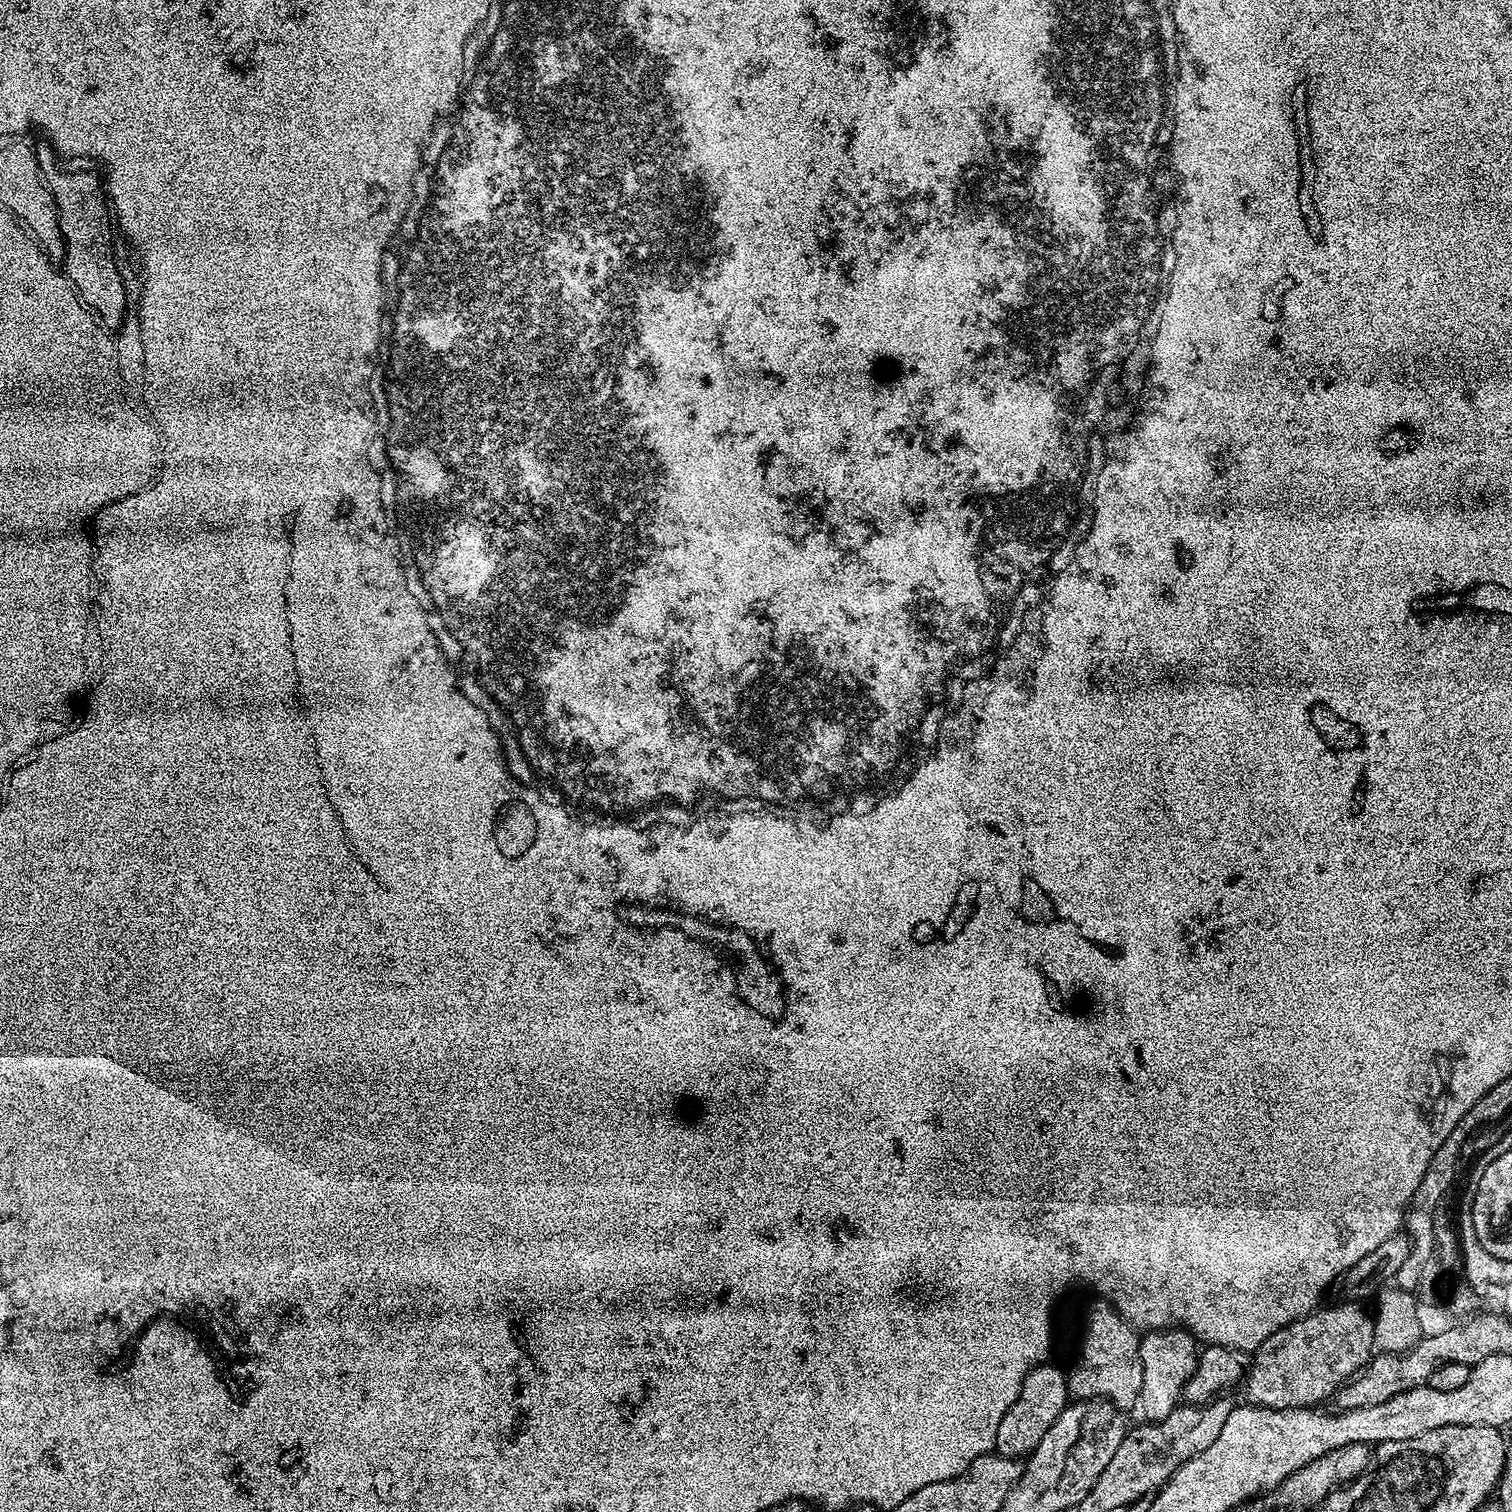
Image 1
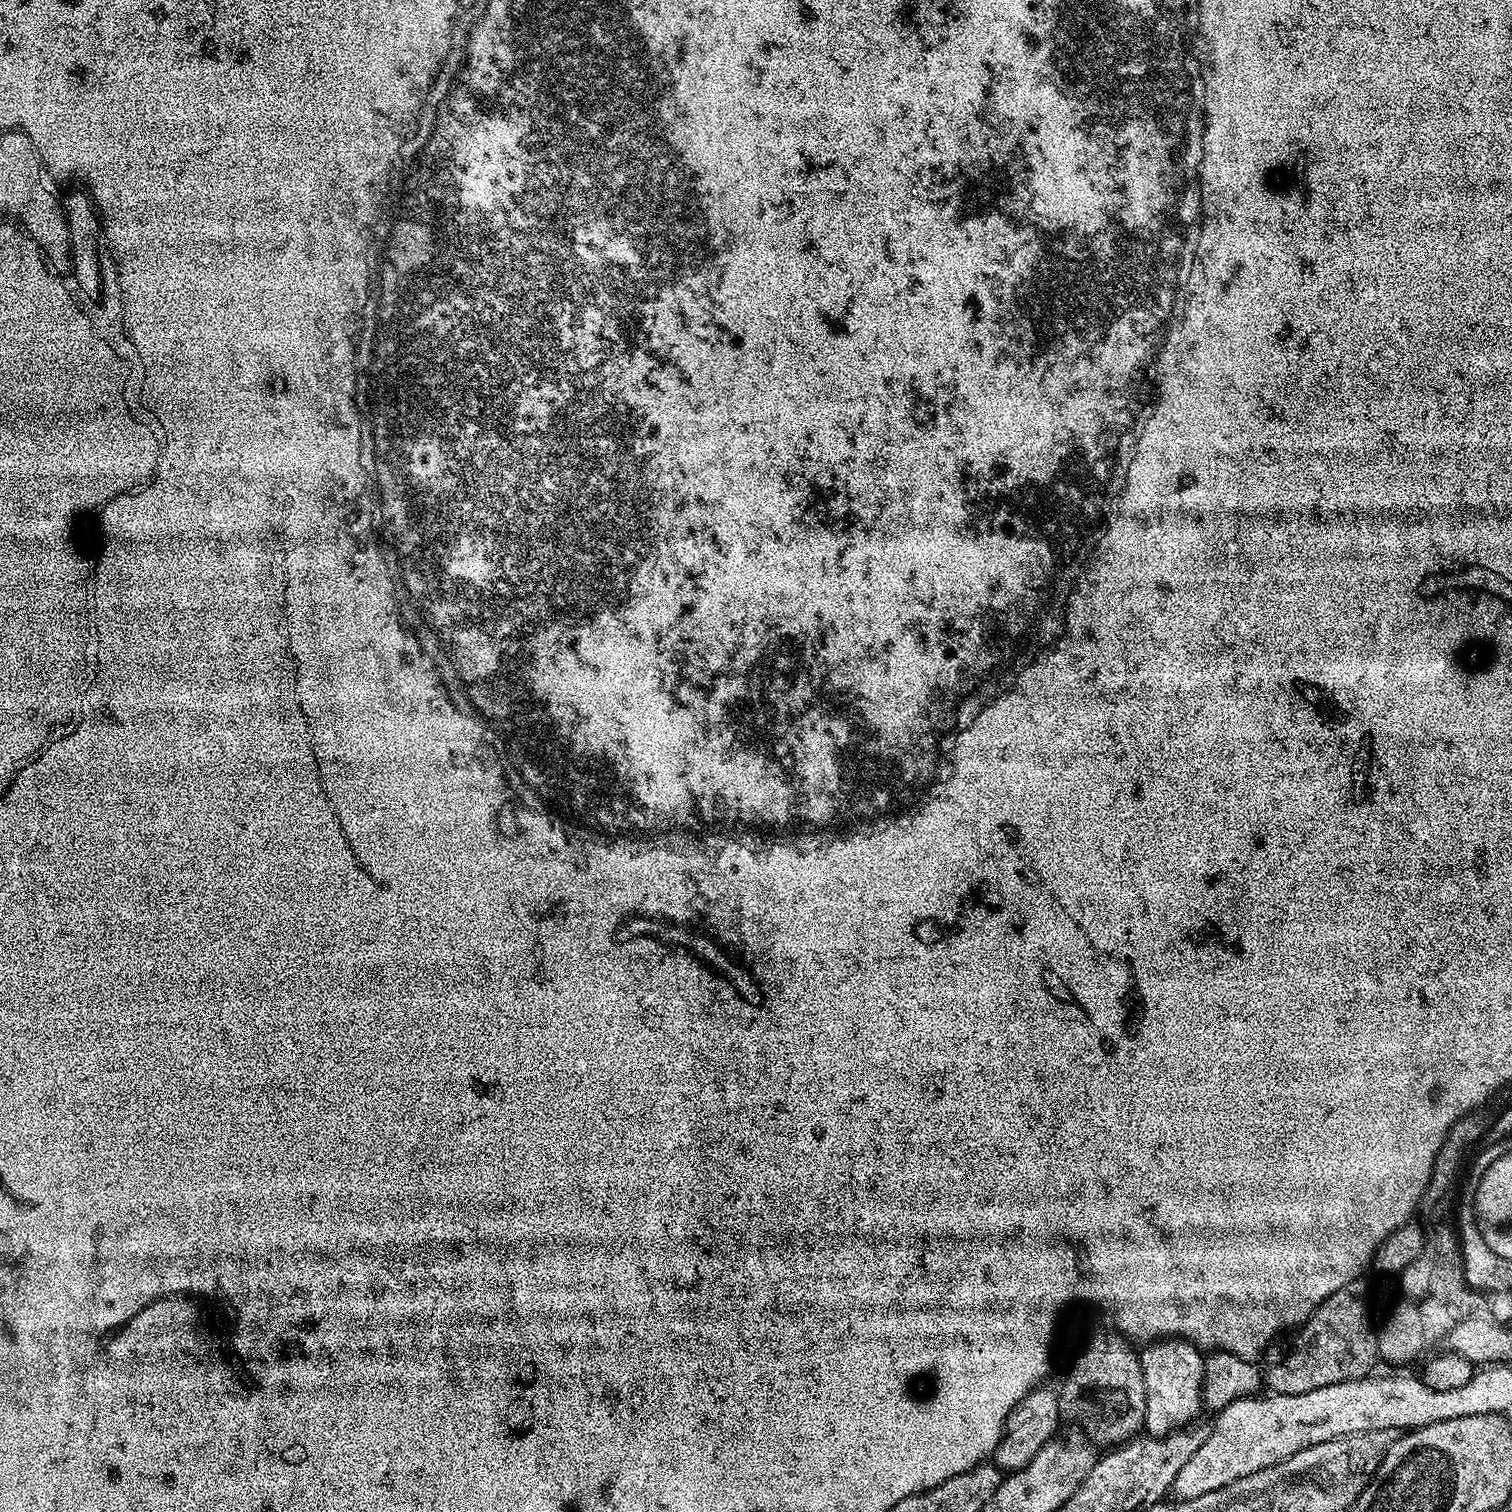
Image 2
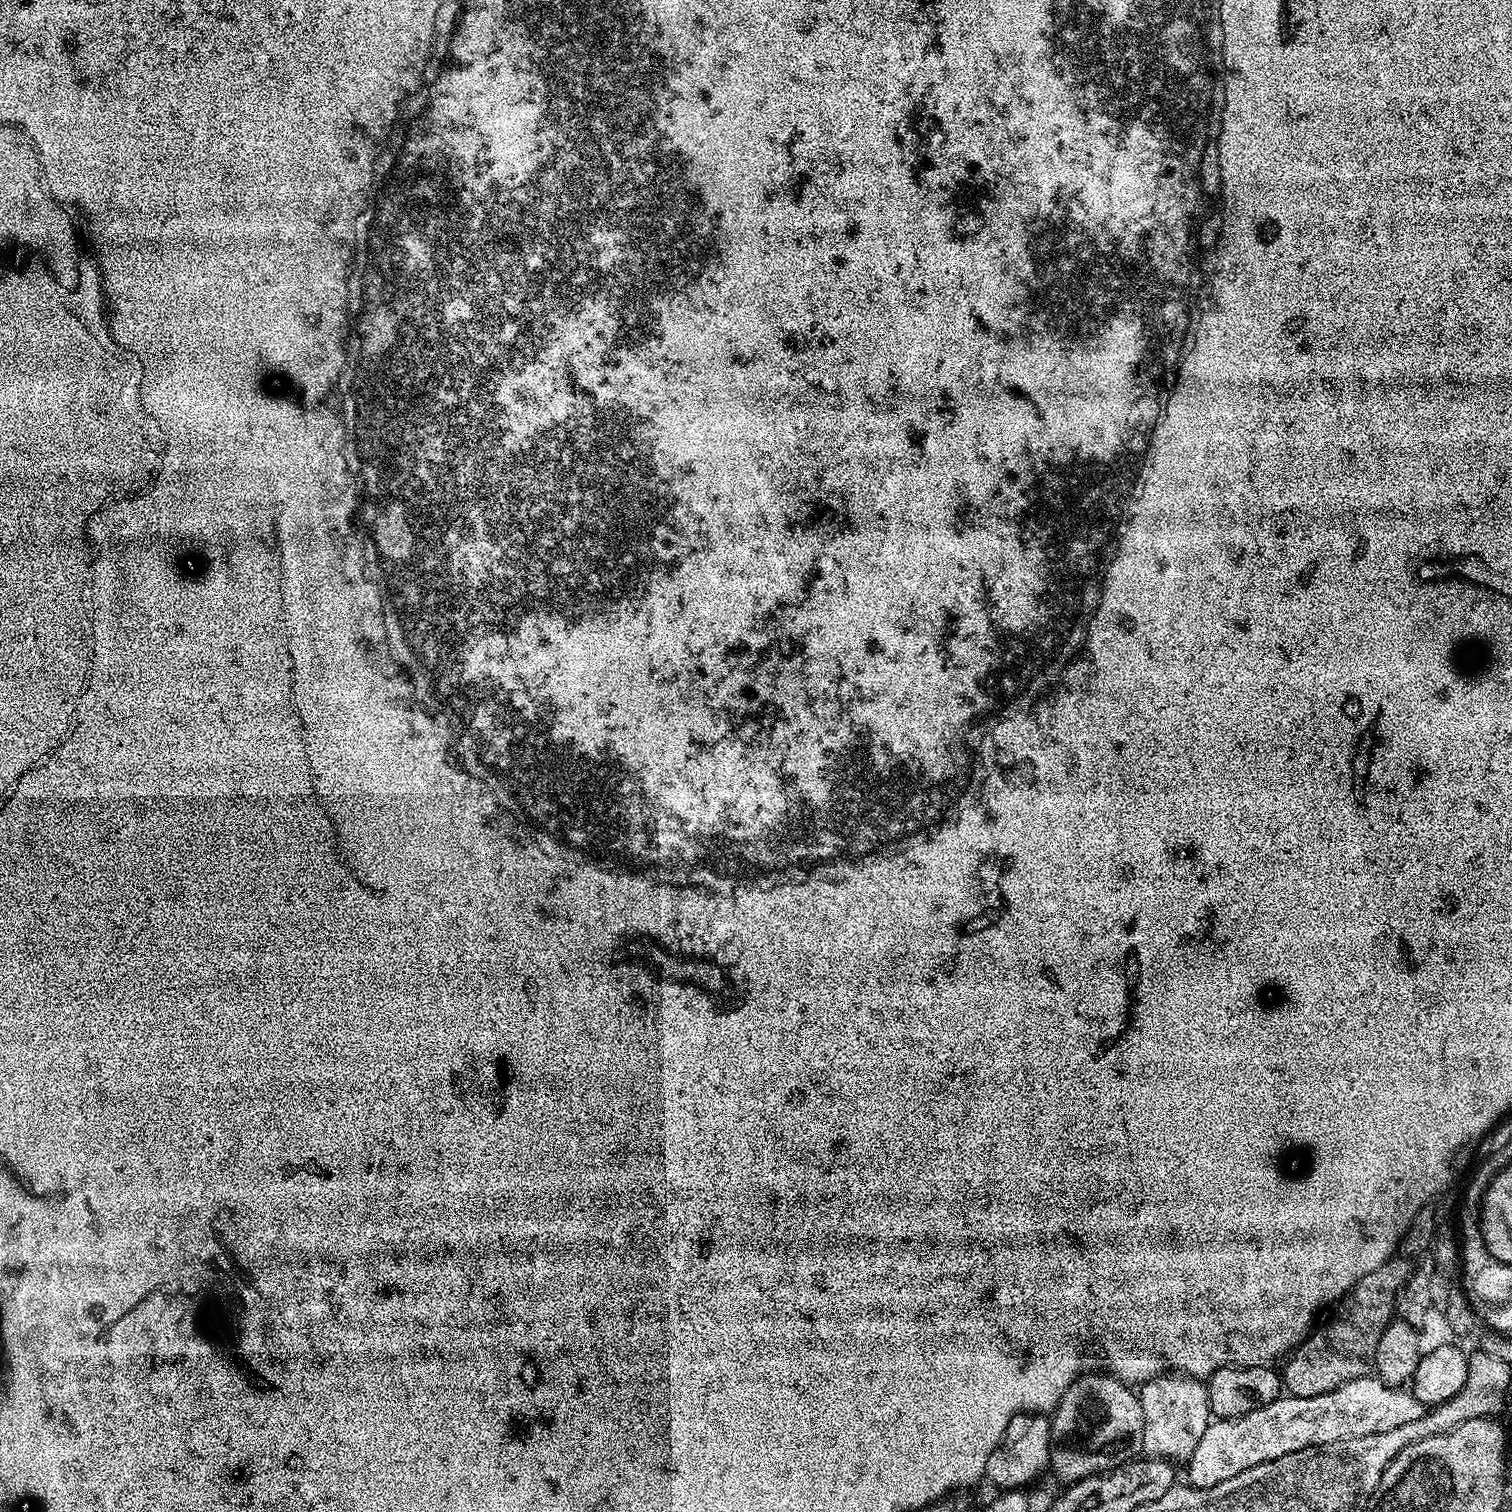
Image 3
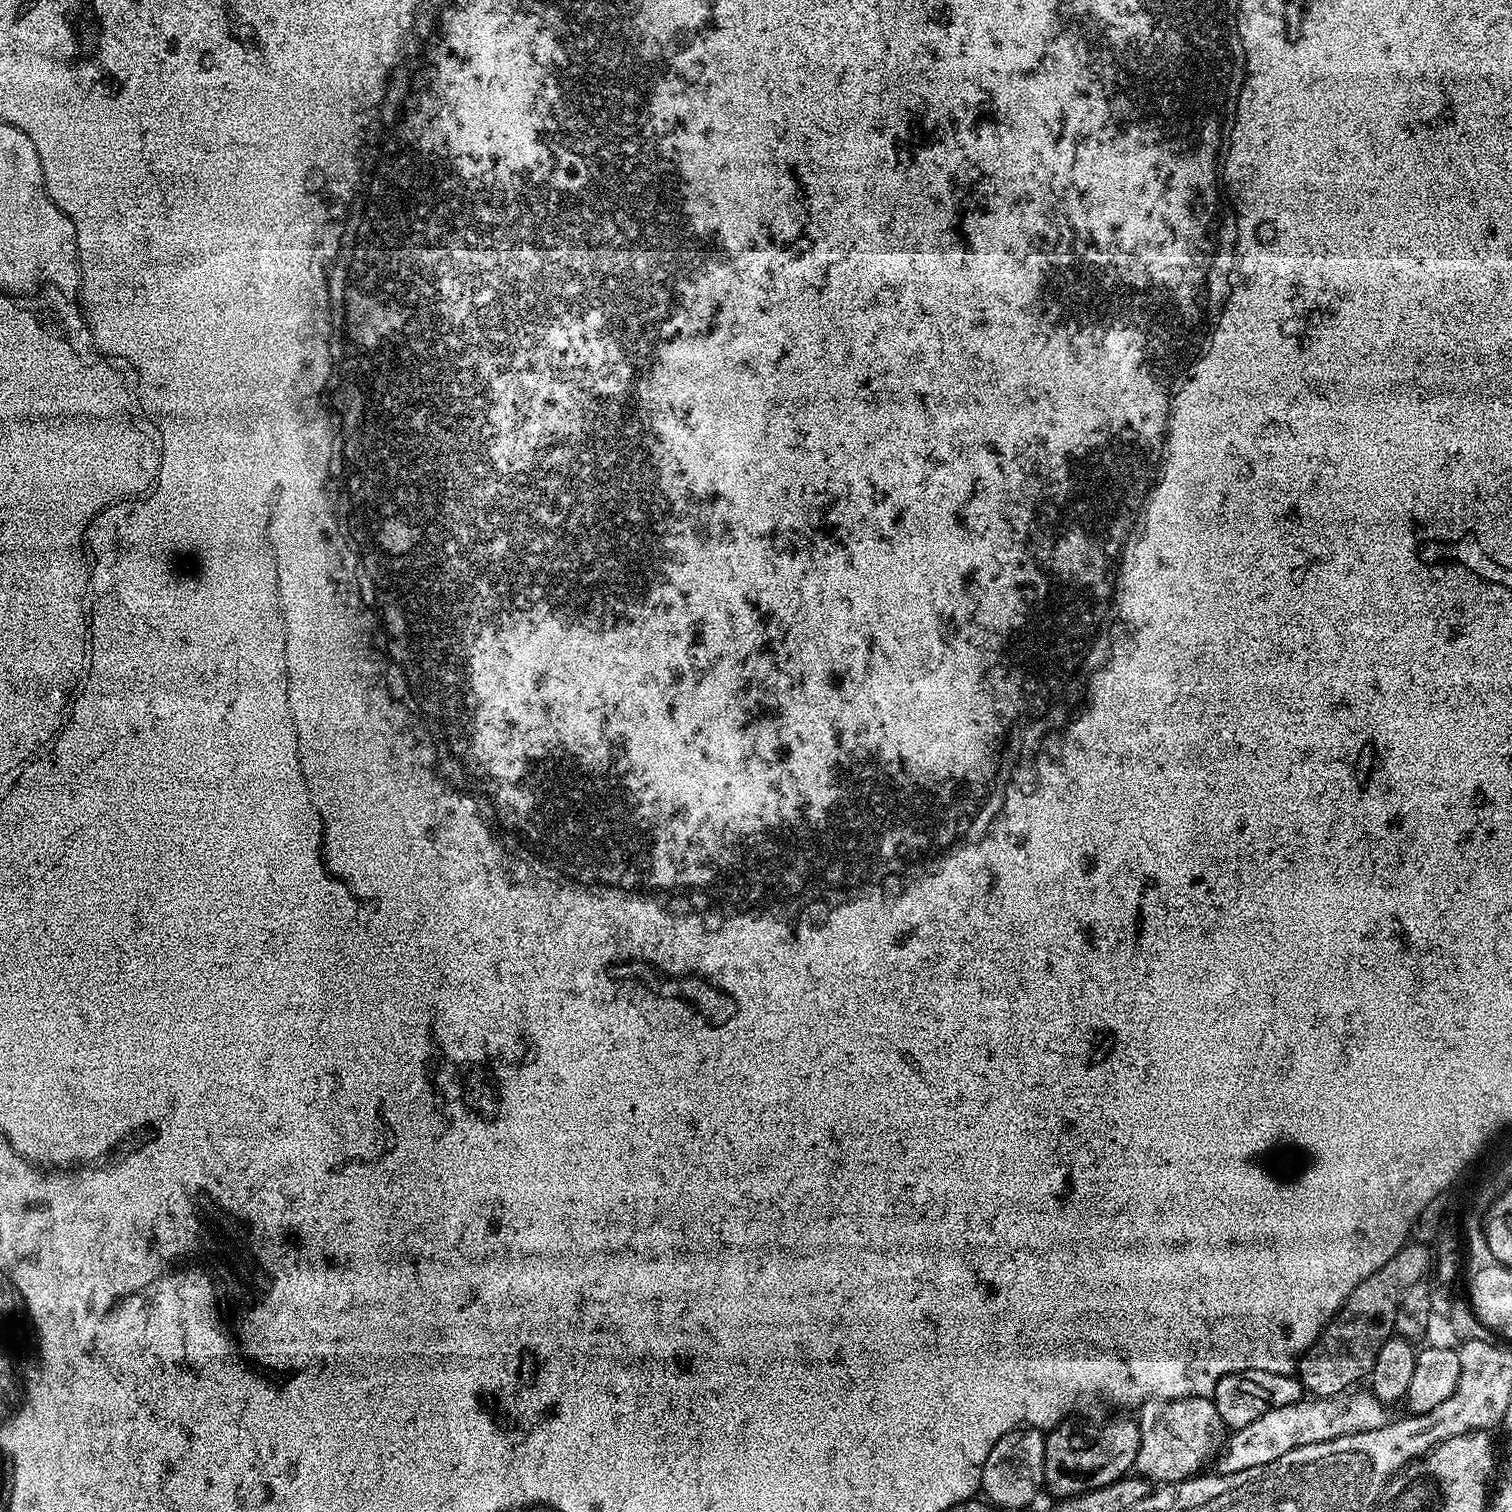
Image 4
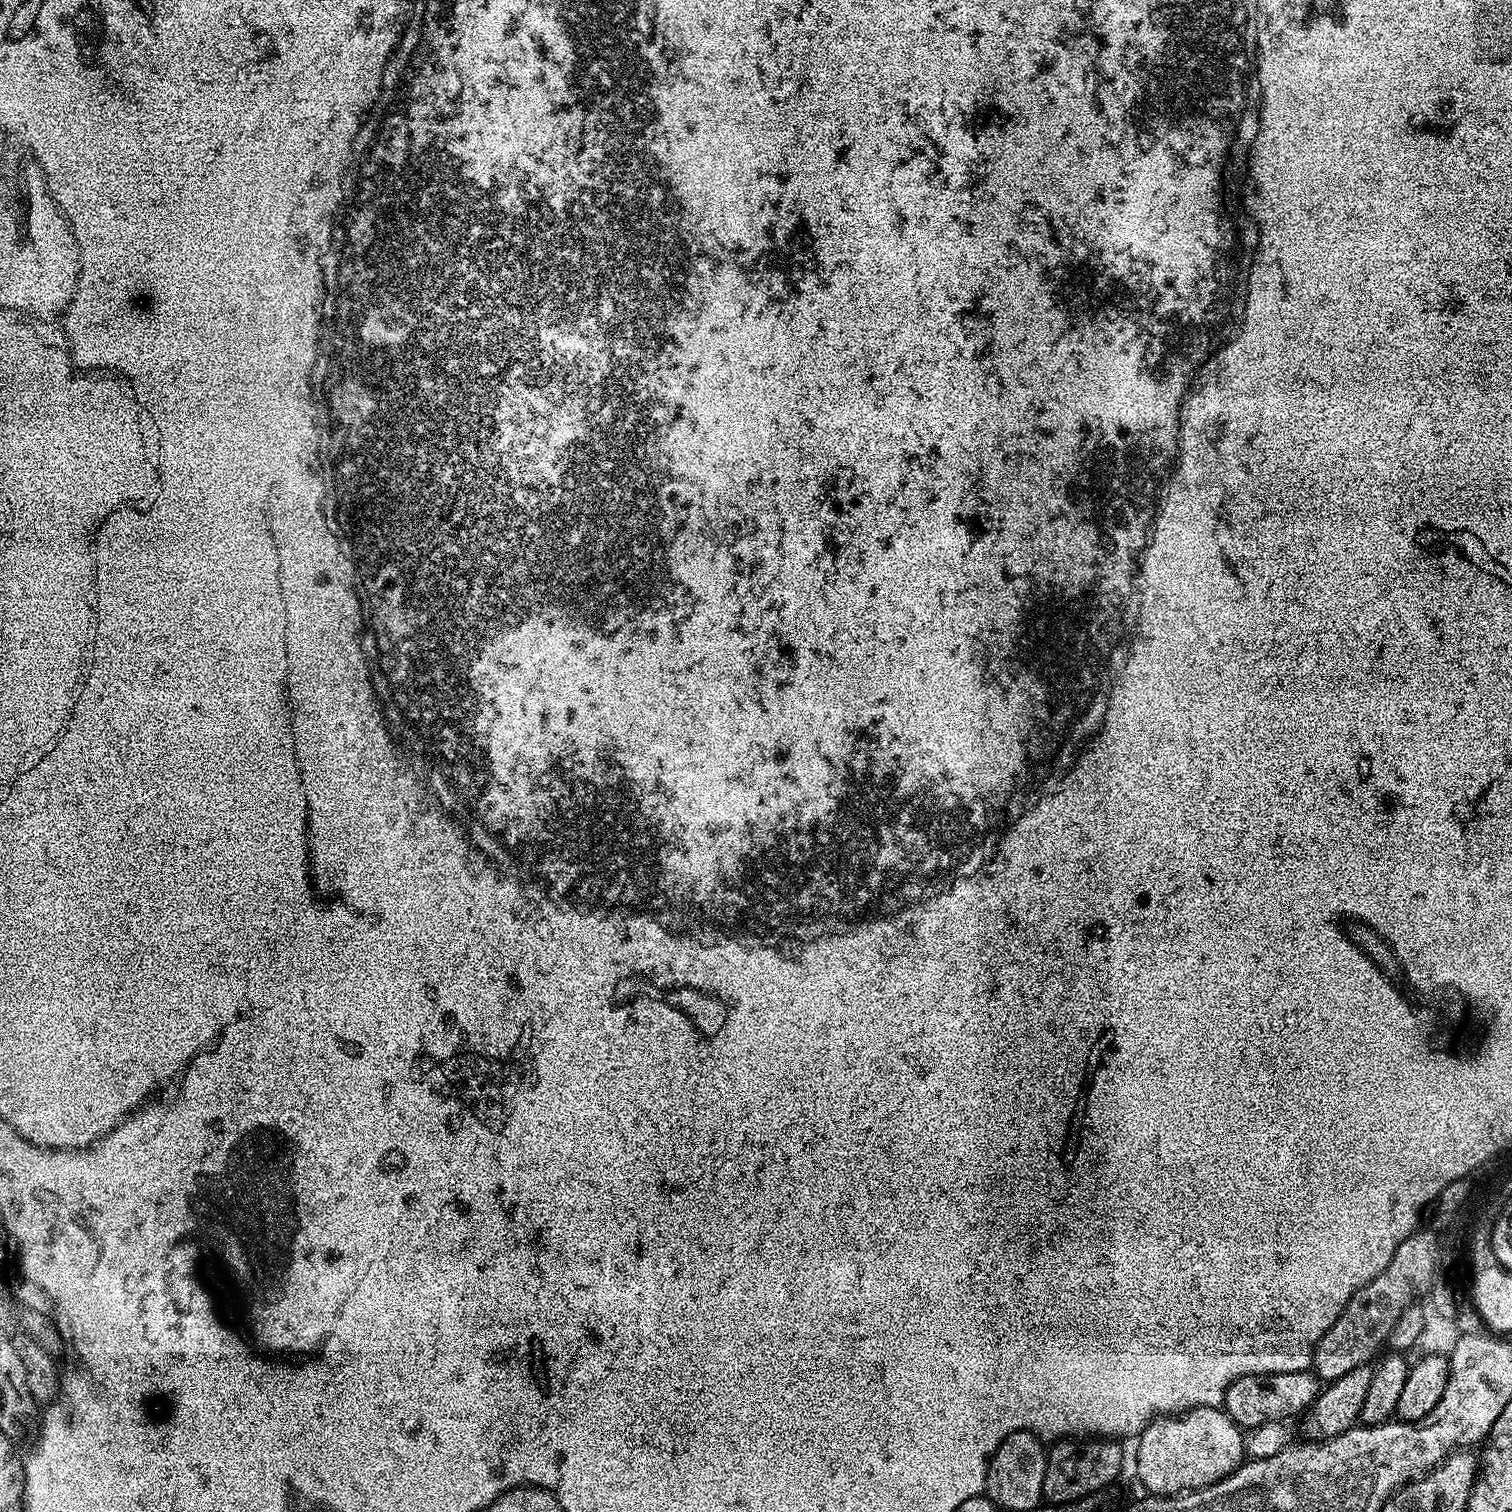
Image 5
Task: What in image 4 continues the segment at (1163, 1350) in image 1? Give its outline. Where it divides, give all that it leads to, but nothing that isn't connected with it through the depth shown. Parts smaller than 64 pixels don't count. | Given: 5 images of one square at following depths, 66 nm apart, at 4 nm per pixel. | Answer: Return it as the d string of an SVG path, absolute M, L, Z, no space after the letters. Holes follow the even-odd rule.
M1192 1396L1188 1400L1147 1400L1140 1406L1136 1421L1139 1426L1139 1450L1135 1471L1147 1481L1165 1484L1191 1479L1203 1469L1201 1466L1214 1446L1219 1416L1211 1399Z

